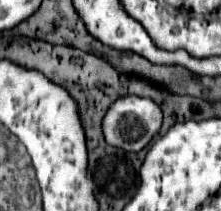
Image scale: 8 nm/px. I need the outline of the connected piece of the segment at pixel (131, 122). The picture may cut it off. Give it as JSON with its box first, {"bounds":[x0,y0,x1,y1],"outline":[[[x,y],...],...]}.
{"bounds":[103,96,163,152],"outline":[[[123,96],[103,118],[105,140],[127,152],[143,150],[163,124],[163,112],[151,98]]]}

